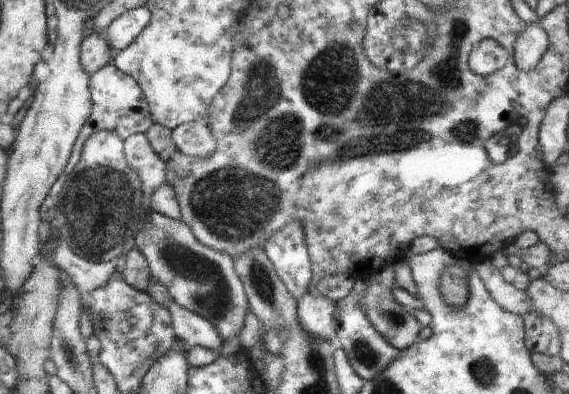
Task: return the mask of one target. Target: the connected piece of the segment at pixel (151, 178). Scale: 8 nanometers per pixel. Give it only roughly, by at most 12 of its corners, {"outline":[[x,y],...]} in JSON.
{"outline":[[145,133],[128,136],[124,153],[141,179],[146,220],[151,195],[166,181],[166,164]]}

